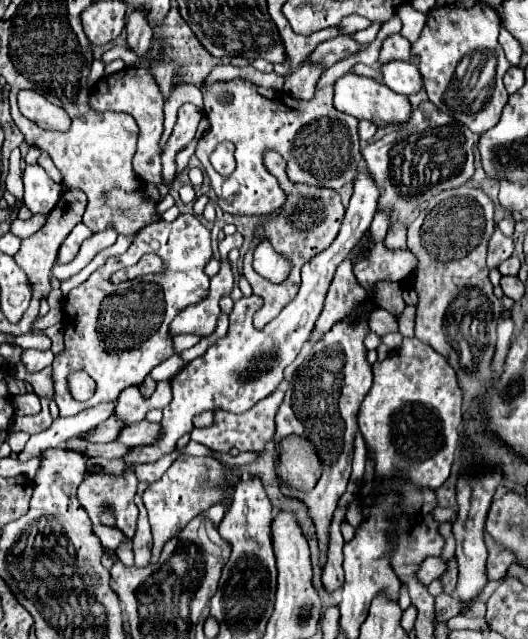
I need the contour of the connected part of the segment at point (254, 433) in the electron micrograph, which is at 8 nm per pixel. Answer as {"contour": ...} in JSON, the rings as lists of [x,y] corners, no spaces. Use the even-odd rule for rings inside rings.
{"contour":[[[275,390],[275,394],[271,394],[271,398],[257,402],[251,410],[247,410],[243,414],[215,410],[213,426],[211,428],[194,428],[190,433],[190,439],[215,452],[221,452],[221,454],[227,454],[231,448],[237,448],[239,452],[261,452],[265,448],[265,442],[269,438],[273,438],[273,434],[275,434],[275,414],[277,414],[277,408],[281,402],[283,402],[283,390]]]}

